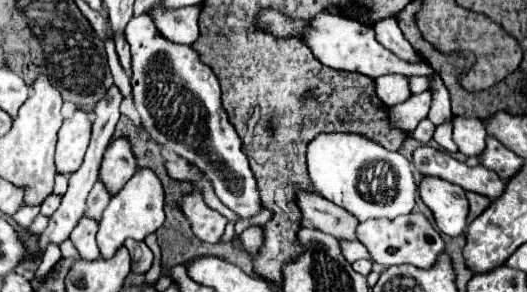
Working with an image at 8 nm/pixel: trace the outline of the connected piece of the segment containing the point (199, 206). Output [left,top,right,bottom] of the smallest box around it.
[182,188,226,244]

